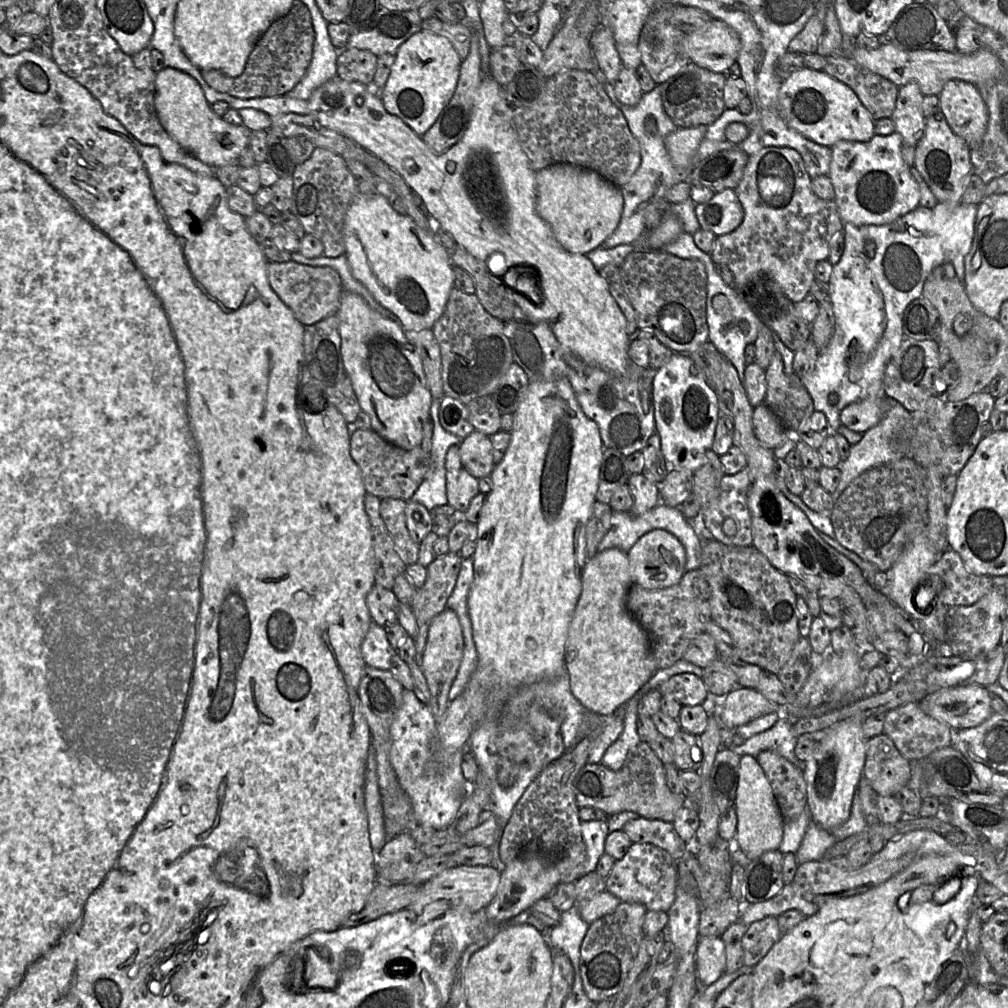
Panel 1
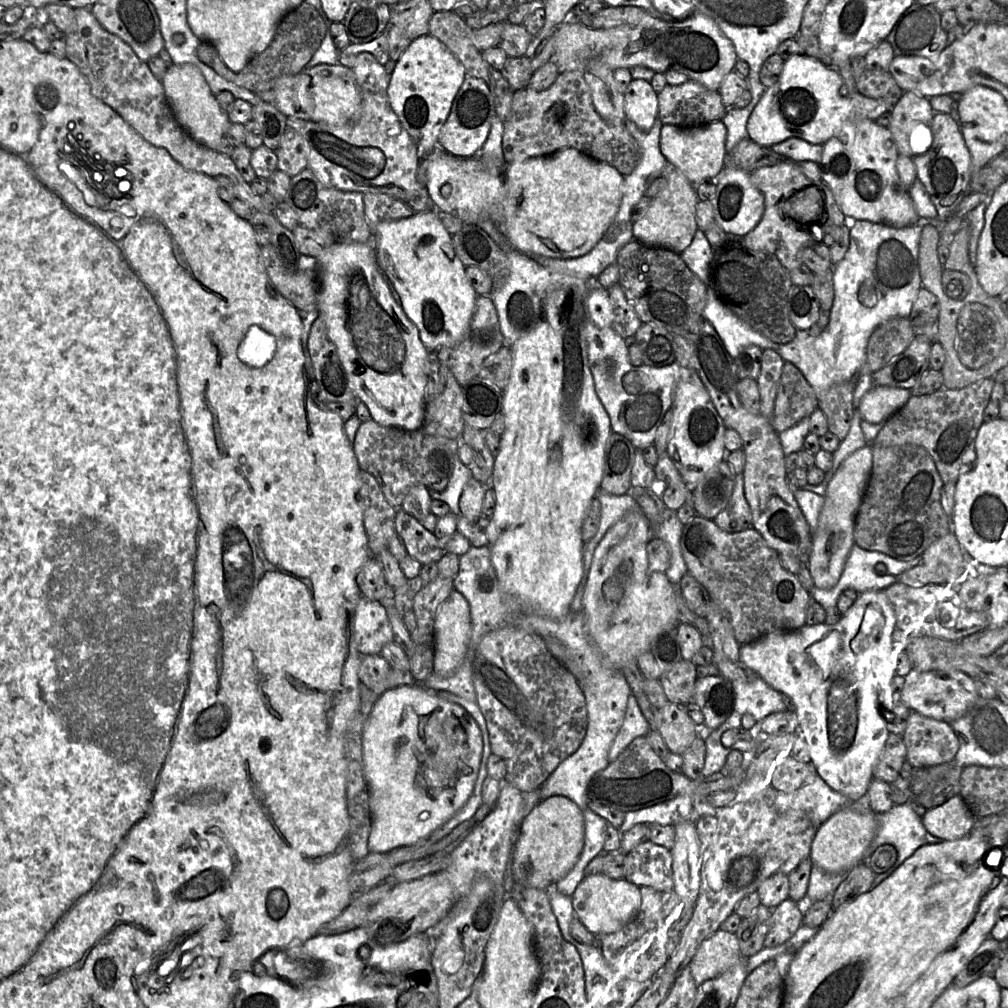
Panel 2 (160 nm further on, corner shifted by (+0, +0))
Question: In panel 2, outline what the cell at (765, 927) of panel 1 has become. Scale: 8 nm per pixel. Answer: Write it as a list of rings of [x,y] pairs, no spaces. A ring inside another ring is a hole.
[[[787,898],[772,909],[772,925],[764,939],[764,947],[780,945],[796,932],[802,924],[804,905]]]

